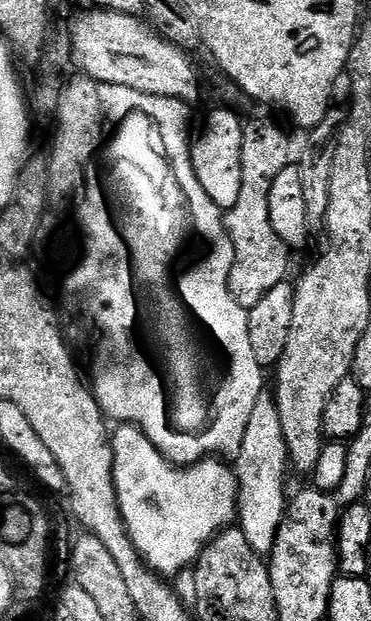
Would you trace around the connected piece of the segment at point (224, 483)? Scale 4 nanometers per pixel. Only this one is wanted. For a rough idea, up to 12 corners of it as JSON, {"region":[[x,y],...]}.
{"region":[[115,429],[114,485],[134,541],[202,546],[235,519],[225,459],[170,463]]}

